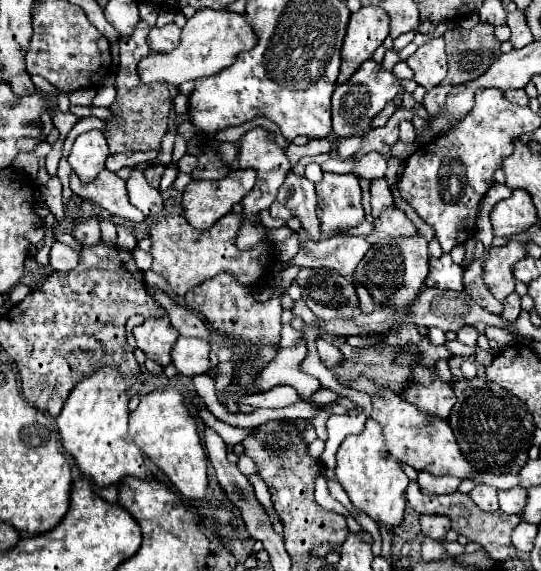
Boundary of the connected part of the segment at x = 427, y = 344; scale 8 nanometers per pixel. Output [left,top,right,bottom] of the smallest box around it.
[415,339,449,365]

